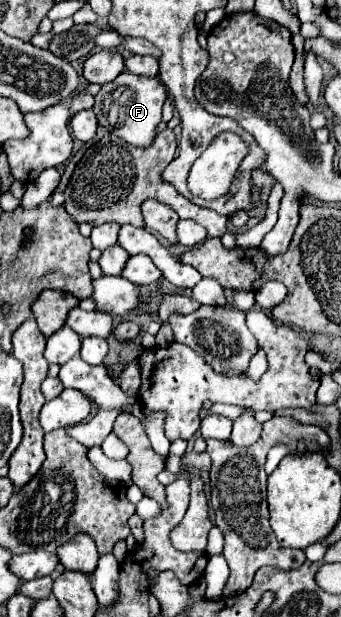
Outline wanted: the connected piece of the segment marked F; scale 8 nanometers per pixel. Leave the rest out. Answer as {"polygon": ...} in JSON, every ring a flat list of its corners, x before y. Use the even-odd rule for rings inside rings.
{"polygon":[[124,70,116,80,100,86,100,92,94,96,94,112,102,128,110,134,120,136,132,146,148,146,156,136,156,126,162,120,162,106,168,98,166,86,158,78,136,76]]}

